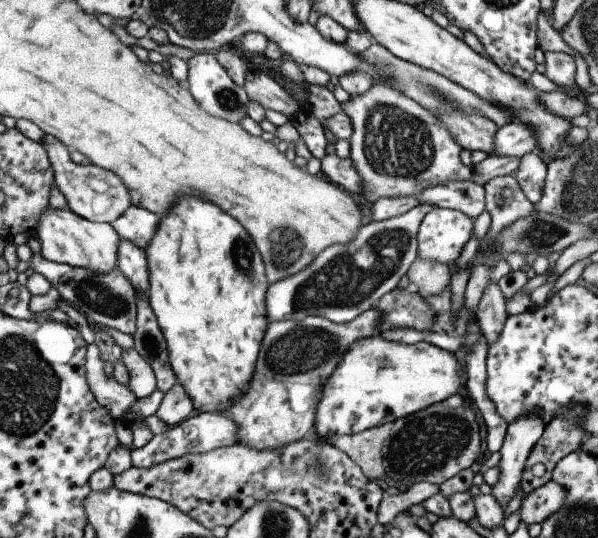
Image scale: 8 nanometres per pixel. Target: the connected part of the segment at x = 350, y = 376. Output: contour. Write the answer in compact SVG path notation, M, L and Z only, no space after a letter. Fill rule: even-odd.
M379 332L360 338L348 348L348 352L344 352L342 360L338 362L338 366L324 384L322 400L319 406L316 406L316 416L312 426L316 434L314 440L330 444L330 440L334 438L358 434L387 423L393 424L398 418L410 416L457 394L458 390L465 388L465 383L466 372L462 370L462 364L452 352L423 341L415 344L400 344L400 342L384 340L384 336Z

